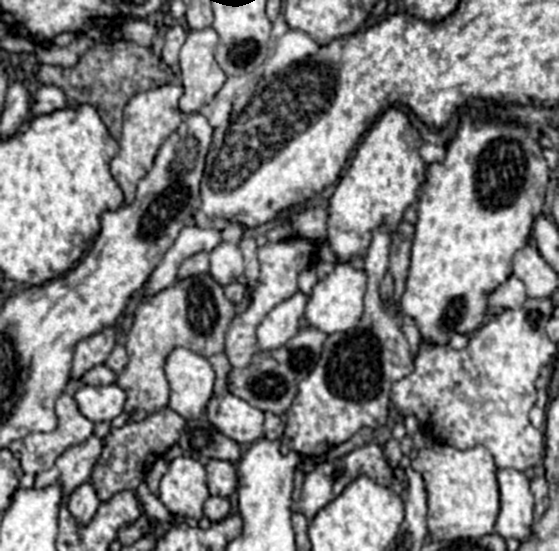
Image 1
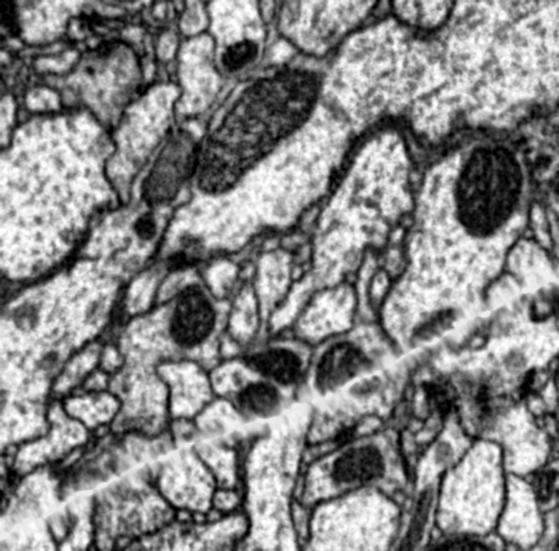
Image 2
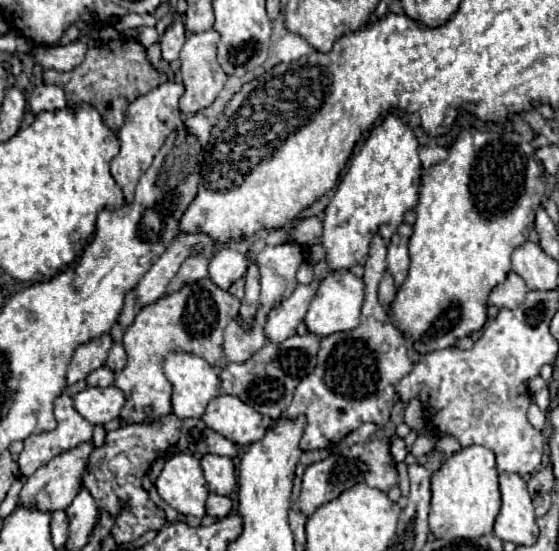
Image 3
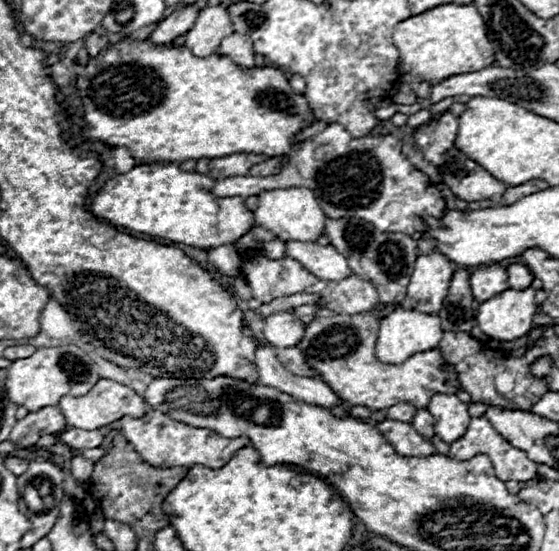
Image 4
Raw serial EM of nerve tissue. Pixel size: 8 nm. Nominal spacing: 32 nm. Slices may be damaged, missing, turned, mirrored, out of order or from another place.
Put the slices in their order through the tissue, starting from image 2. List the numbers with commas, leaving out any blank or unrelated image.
2, 3, 4, 1

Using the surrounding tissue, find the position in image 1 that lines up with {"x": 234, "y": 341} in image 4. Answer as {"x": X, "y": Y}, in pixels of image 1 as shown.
{"x": 228, "y": 215}

